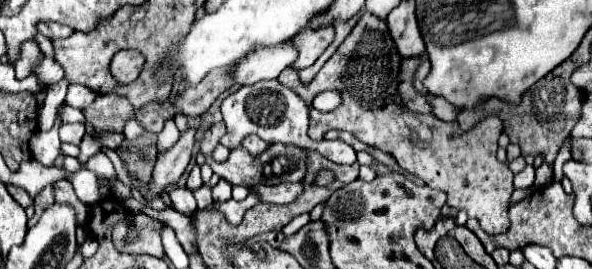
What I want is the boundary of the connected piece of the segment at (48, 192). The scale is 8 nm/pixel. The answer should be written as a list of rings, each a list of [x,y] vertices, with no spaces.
[[[48,185],[34,198],[35,213],[33,217],[28,220],[27,229],[37,224],[45,209],[48,209],[53,203],[53,187]]]

